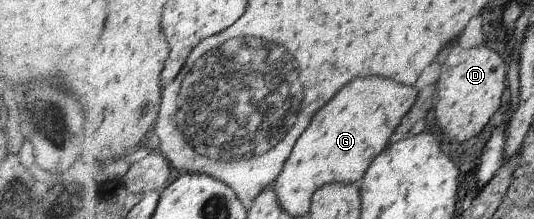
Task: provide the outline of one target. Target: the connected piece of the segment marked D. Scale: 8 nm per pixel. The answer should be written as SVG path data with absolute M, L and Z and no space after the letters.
M484 44L473 49L451 49L435 83L438 95L435 104L436 123L445 137L455 143L463 143L482 133L493 113L502 104L501 96L507 87L507 66L507 61L503 61L493 49Z

